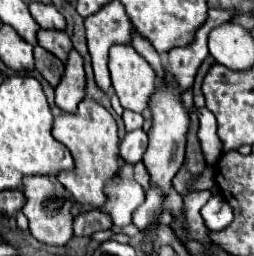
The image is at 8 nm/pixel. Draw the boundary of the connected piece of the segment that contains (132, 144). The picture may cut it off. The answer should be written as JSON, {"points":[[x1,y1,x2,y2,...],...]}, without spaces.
{"points":[[135,129,135,131,129,131,129,133,125,135,125,139,121,141,121,145,119,145,119,155,121,155,127,163,135,165,137,161,141,161,145,149,147,149,147,133,145,133,143,129]]}

